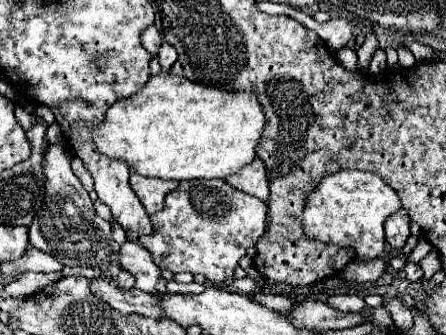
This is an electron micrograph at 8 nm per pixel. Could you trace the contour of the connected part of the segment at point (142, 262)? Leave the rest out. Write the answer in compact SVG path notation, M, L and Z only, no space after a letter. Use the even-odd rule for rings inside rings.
M125 242L121 246L121 266L135 276L135 286L143 292L155 292L161 280L161 270L153 264L149 250L137 242Z

